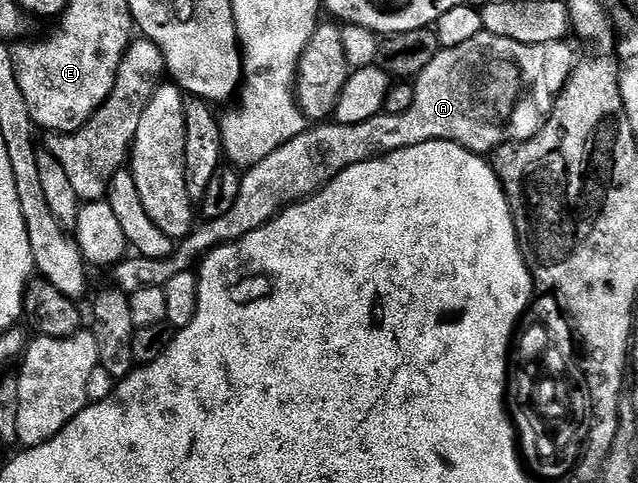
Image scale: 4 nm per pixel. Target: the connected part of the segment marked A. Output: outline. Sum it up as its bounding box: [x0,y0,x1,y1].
[116,33,553,293]

